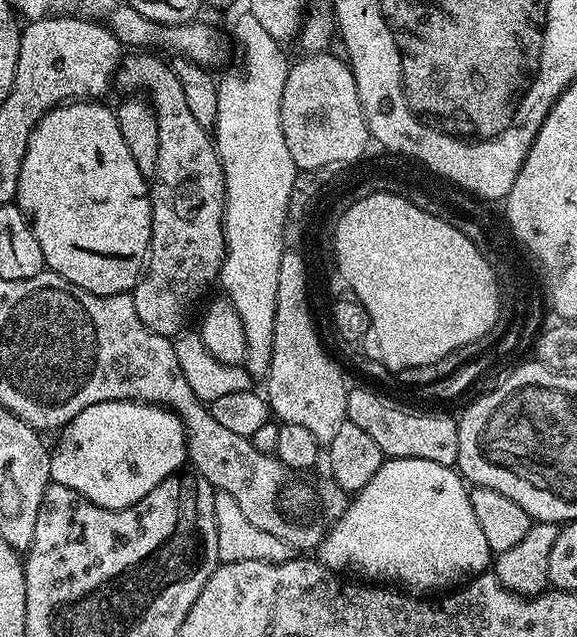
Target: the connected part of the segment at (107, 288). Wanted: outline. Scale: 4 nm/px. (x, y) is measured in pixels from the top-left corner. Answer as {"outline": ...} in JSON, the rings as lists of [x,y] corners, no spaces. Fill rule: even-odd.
{"outline":[[[74,100],[46,112],[31,132],[19,172],[16,205],[33,228],[48,269],[99,296],[127,294],[141,280],[151,244],[151,186],[119,132],[119,120],[101,100]]]}

